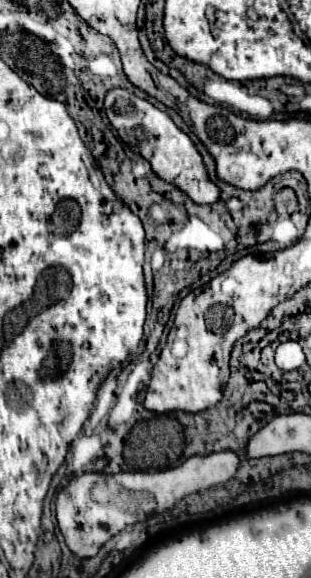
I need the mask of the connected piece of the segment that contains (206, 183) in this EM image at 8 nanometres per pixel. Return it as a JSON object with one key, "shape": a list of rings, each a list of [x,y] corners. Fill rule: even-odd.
{"shape":[[[113,87],[107,91],[105,95],[105,113],[111,121],[111,125],[115,127],[117,135],[139,155],[143,155],[153,171],[165,179],[167,183],[177,185],[181,191],[185,191],[195,203],[205,205],[205,203],[217,203],[221,201],[221,189],[211,181],[209,171],[203,163],[201,153],[197,151],[195,143],[191,141],[191,137],[187,133],[183,133],[173,119],[157,109],[153,103],[149,103],[147,99],[141,99],[133,93],[129,93],[123,87]]]}

